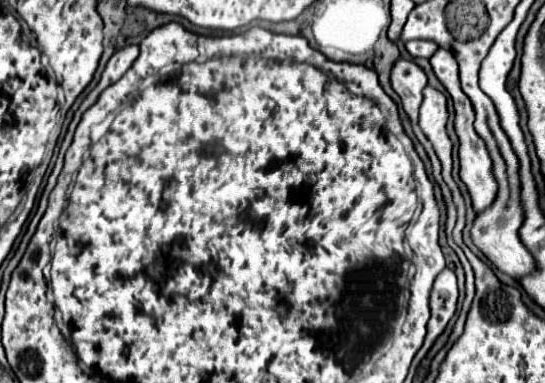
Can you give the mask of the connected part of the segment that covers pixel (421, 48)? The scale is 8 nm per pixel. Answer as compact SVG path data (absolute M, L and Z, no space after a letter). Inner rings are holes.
M408 41L408 43L406 43L406 51L408 51L412 57L430 59L436 49L438 49L438 45L434 45L432 41Z

